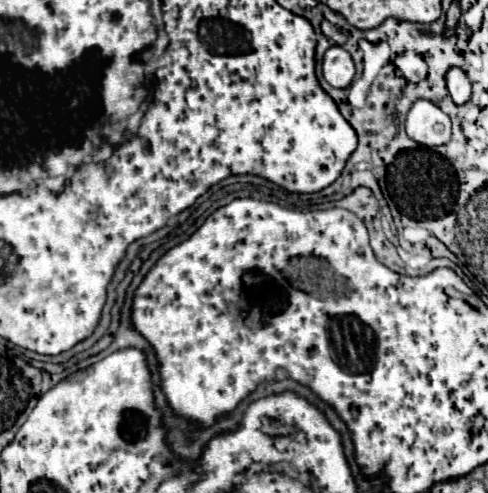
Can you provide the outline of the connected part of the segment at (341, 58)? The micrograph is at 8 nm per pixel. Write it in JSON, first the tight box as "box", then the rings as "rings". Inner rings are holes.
{"box":[322,46,356,88],"rings":[[[332,46],[324,54],[322,72],[332,88],[348,88],[354,80],[356,68],[352,56],[342,46]]]}

